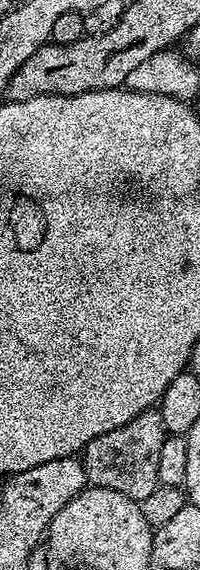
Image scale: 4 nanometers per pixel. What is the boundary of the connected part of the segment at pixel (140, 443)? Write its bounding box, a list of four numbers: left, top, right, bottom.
[80,410,167,502]

